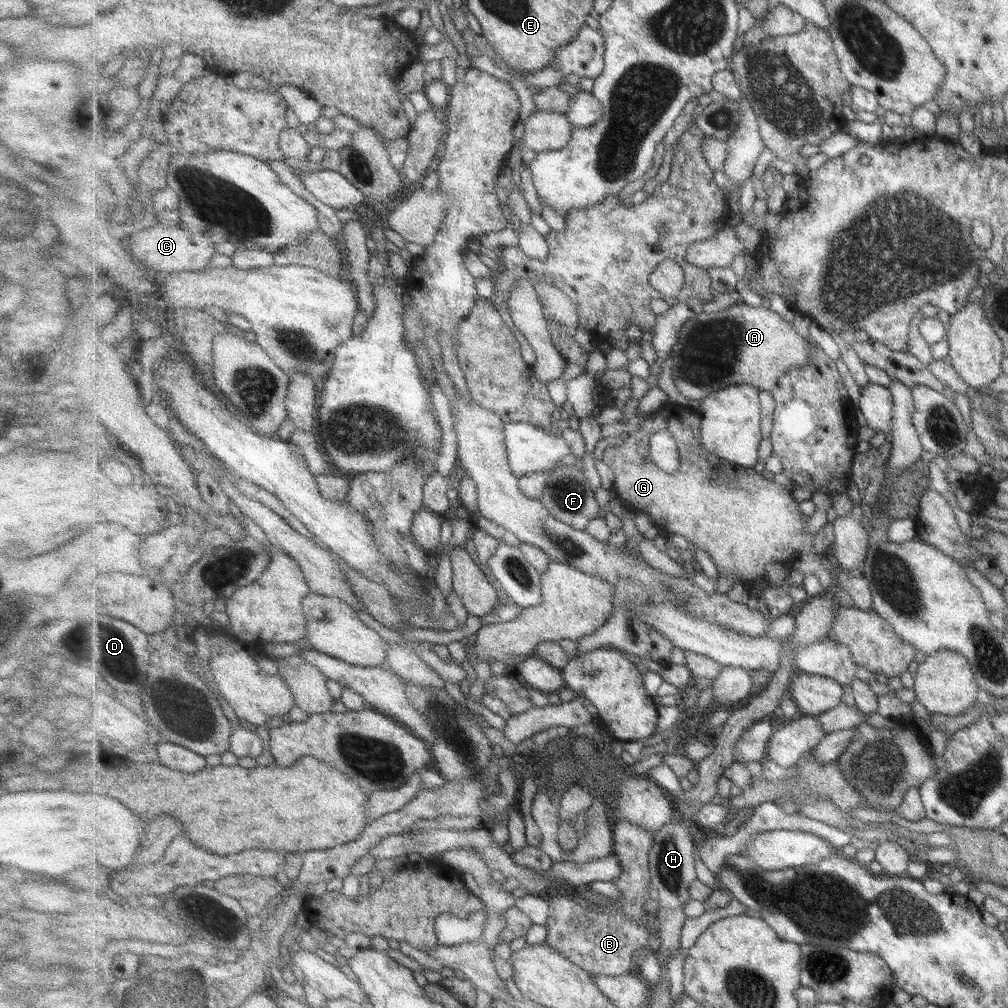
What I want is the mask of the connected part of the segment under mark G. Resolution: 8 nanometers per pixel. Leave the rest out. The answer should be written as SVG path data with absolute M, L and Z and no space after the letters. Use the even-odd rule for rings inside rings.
M665 402L657 412L646 415L641 429L627 435L618 445L611 445L603 452L603 461L612 469L614 482L612 490L634 511L646 512L661 529L683 536L693 546L706 550L716 562L721 575L740 576L739 581L747 584L751 580L762 579L763 572L771 562L795 560L797 552L828 553L834 541L834 523L829 521L820 532L808 532L808 516L799 510L799 502L793 498L791 488L767 479L753 468L739 466L723 460L702 447L699 436L702 430L702 415L696 406L683 406L675 402ZM667 428L678 442L681 462L675 472L661 470L651 458L650 438L659 430Z

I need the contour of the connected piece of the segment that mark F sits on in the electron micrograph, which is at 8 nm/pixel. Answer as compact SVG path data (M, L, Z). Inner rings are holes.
M574 464L558 466L549 473L541 499L543 504L561 522L585 531L602 510L596 499L596 490L591 488L581 468Z

